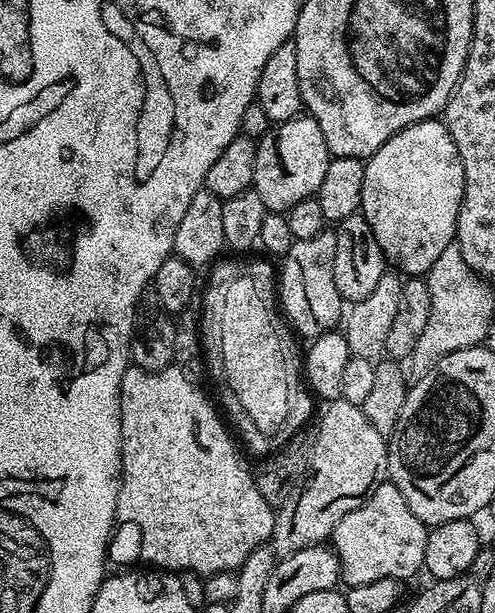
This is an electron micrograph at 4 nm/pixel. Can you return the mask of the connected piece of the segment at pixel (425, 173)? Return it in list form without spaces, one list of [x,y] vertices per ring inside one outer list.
[[[441,119],[420,121],[399,131],[365,161],[363,199],[359,212],[365,216],[367,223],[371,223],[371,231],[385,260],[394,270],[405,275],[428,274],[435,259],[439,259],[439,255],[443,255],[443,251],[447,251],[447,247],[454,244],[464,186],[459,147],[455,147],[455,139],[451,139],[449,129]]]

